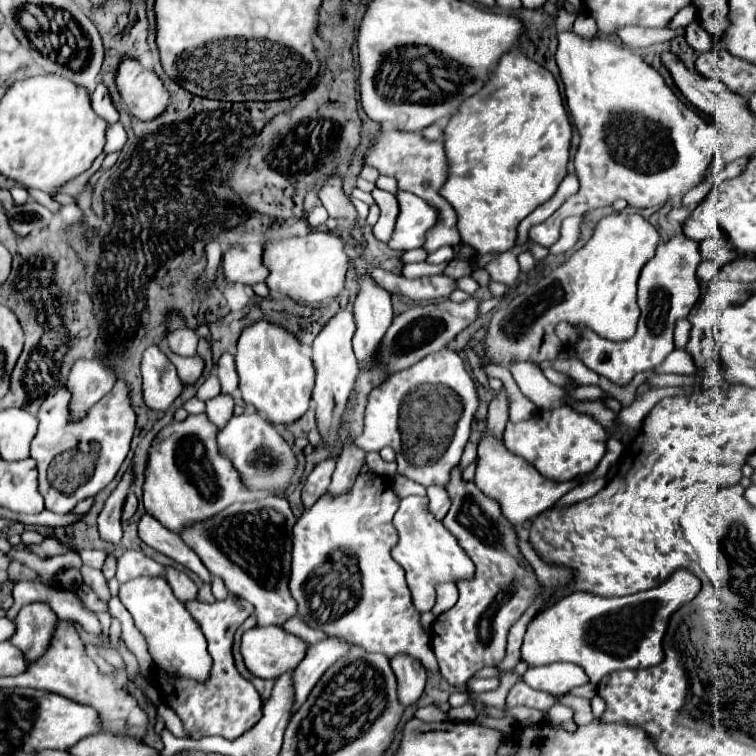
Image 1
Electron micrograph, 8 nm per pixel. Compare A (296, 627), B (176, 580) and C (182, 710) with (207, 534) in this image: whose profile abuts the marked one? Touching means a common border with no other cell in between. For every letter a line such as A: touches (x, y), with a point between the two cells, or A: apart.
A: touches (288, 619)
B: apart
C: touches (244, 600)

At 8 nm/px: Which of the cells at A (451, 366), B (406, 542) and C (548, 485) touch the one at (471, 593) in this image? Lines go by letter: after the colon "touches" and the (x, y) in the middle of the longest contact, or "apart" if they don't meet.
A: touches (449, 474)
B: touches (464, 550)
C: touches (494, 500)

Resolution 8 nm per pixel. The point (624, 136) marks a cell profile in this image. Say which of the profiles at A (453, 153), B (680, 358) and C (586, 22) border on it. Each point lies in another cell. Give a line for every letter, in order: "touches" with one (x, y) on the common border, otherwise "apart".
A: touches (569, 116)
B: apart
C: touches (582, 37)

